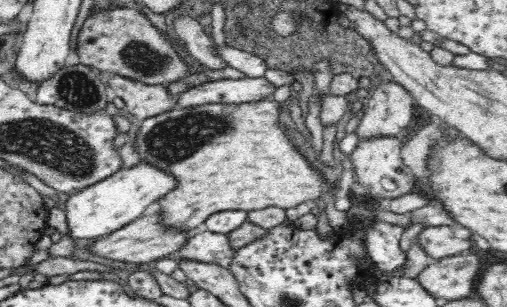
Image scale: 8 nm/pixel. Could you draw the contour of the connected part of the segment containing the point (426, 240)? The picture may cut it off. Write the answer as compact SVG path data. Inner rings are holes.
M429 226L417 236L417 243L432 258L448 258L468 252L472 246L470 239L462 239L450 226Z

